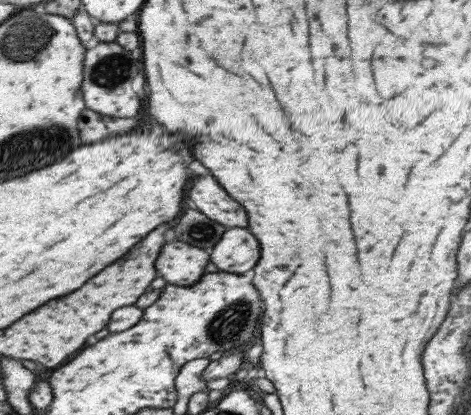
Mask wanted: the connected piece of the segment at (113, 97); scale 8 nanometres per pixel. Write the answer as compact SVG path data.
M92 42L88 45L85 54L84 80L81 84L82 98L86 98L86 108L102 114L102 116L114 116L114 118L132 118L136 116L140 108L140 100L136 93L132 91L130 82L138 72L142 70L142 60L132 59L130 51L124 50L118 43L112 42Z

